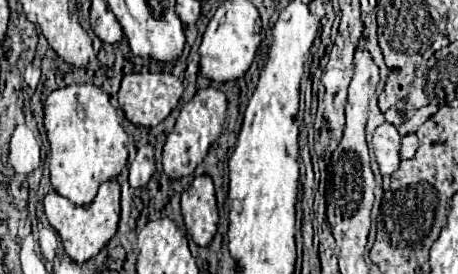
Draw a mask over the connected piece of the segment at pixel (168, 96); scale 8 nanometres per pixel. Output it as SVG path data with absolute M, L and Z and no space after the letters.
M129 73L121 81L119 107L133 125L155 127L177 107L181 95L183 85L173 73Z

